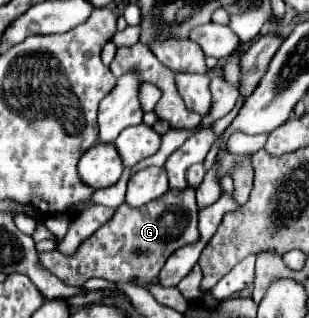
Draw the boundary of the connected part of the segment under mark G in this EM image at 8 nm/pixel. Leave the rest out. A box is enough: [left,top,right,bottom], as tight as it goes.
[39,186,199,286]

